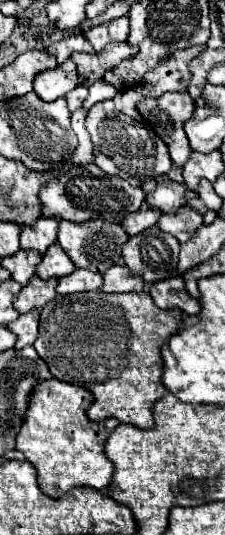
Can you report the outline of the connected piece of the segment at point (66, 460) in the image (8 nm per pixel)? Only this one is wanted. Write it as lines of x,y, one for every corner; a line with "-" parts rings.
56,378
42,382
32,392
22,430
16,438
16,450
20,450
38,470
38,484
42,492
52,498
62,498
76,486
106,490
112,482
114,464
108,460
104,446
120,422
116,418
92,422
86,416
92,402
94,396
86,388
66,384

